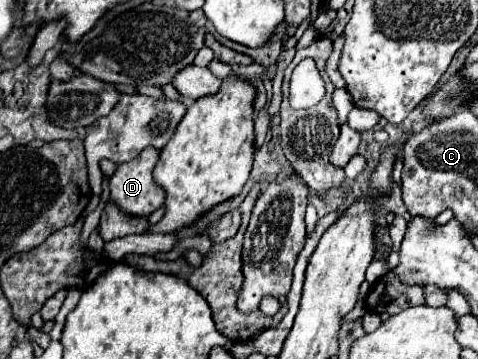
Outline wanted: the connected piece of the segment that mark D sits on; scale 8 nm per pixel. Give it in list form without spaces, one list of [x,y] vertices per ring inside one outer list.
[[[146,147],[134,161],[116,167],[110,177],[110,199],[130,215],[150,215],[164,205],[166,193],[154,181],[152,171],[160,159],[156,147]]]

